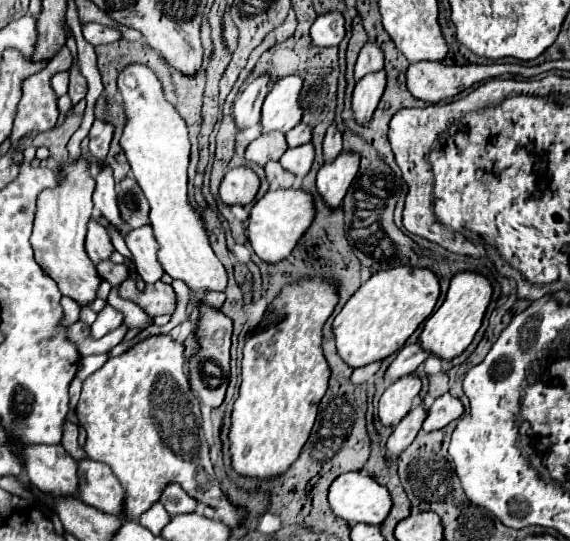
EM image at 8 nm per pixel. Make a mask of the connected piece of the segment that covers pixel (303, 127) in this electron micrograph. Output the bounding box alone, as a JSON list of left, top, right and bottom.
[286,123,312,147]

